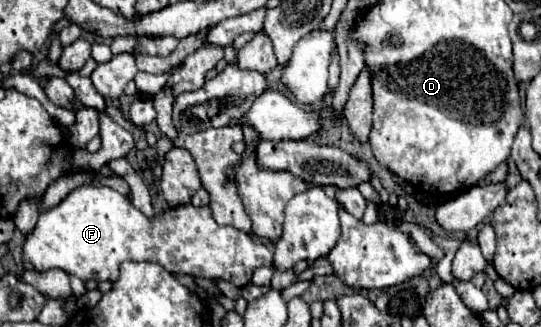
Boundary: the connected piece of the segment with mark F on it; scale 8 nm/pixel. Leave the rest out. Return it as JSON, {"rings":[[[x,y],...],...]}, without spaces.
{"rings":[[[78,186],[72,190],[58,206],[40,214],[34,232],[24,242],[24,258],[36,270],[52,270],[60,268],[68,274],[78,276],[80,280],[110,280],[118,278],[118,268],[124,260],[134,262],[154,262],[164,266],[172,274],[190,274],[196,278],[208,280],[234,280],[244,288],[252,280],[252,272],[258,266],[272,266],[272,250],[264,244],[254,244],[244,232],[238,232],[230,226],[218,226],[210,214],[208,206],[192,206],[184,204],[184,208],[176,208],[176,212],[162,210],[160,214],[148,218],[138,208],[134,208],[128,198],[106,186]]]}

